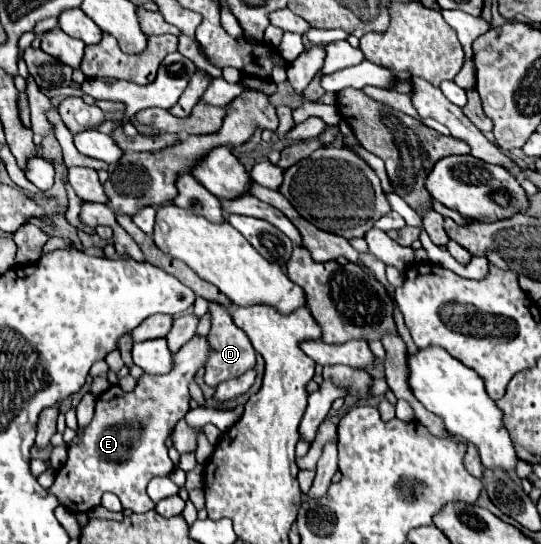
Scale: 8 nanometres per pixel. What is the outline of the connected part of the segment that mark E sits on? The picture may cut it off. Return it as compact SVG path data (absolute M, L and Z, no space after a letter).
M194 336L176 352L176 366L168 374L144 374L132 392L124 392L114 384L98 396L92 422L84 428L82 440L68 448L68 462L56 472L56 482L50 488L62 506L68 506L76 514L88 512L100 506L104 492L116 494L122 506L132 512L148 512L156 506L146 494L146 486L154 476L168 476L172 470L166 436L172 424L182 420L190 410L188 384L196 370L204 366L208 352L208 340Z

